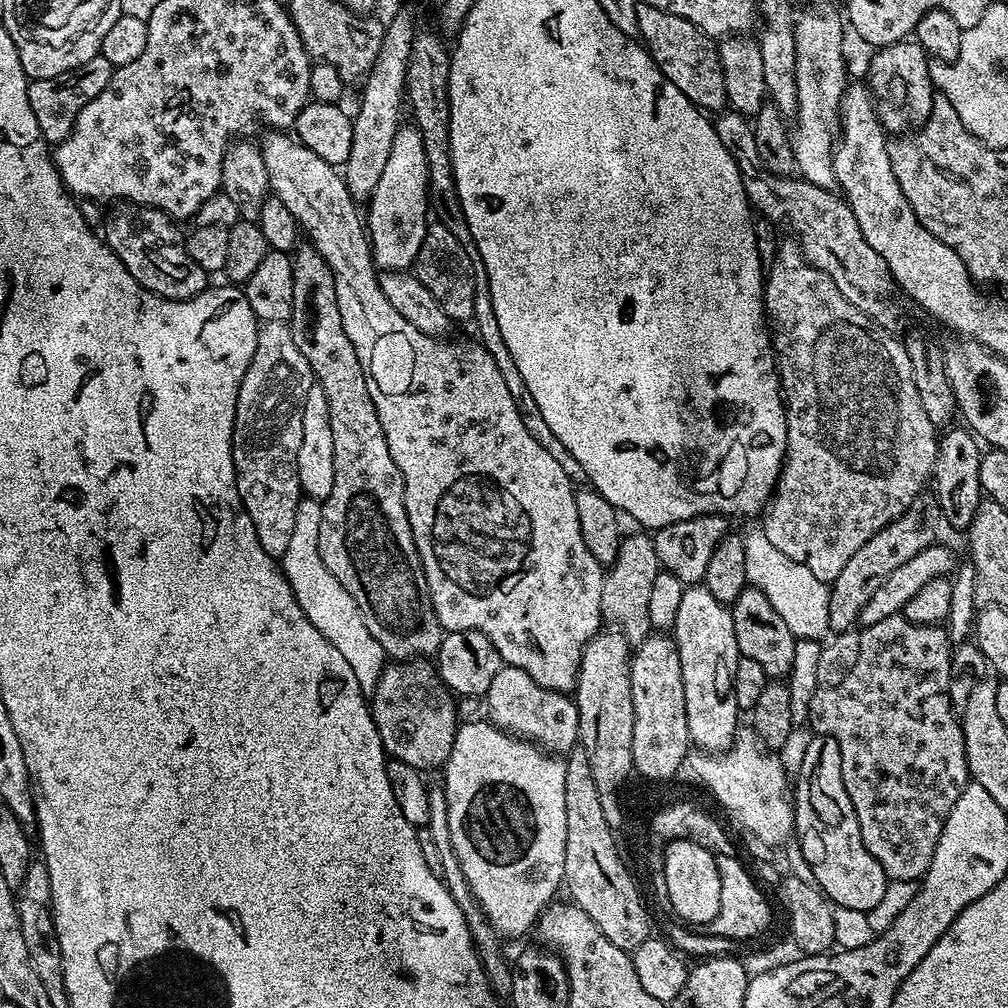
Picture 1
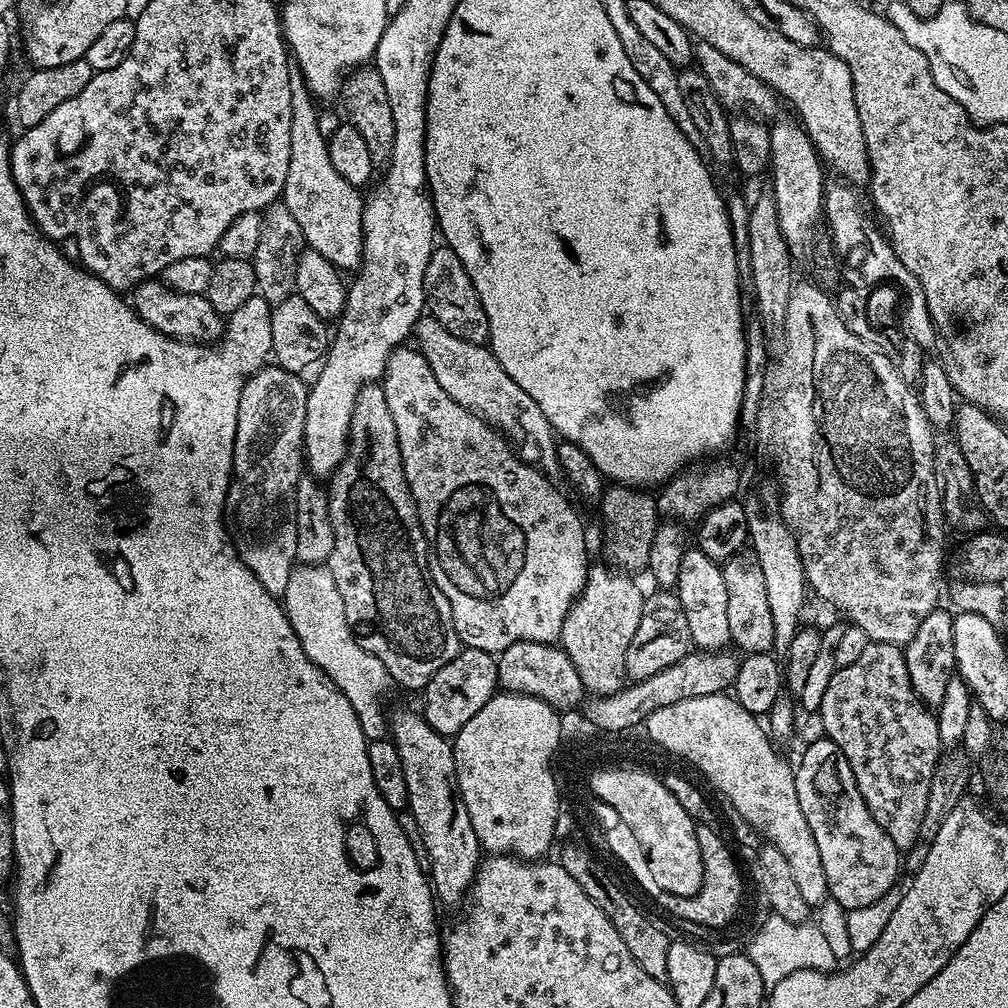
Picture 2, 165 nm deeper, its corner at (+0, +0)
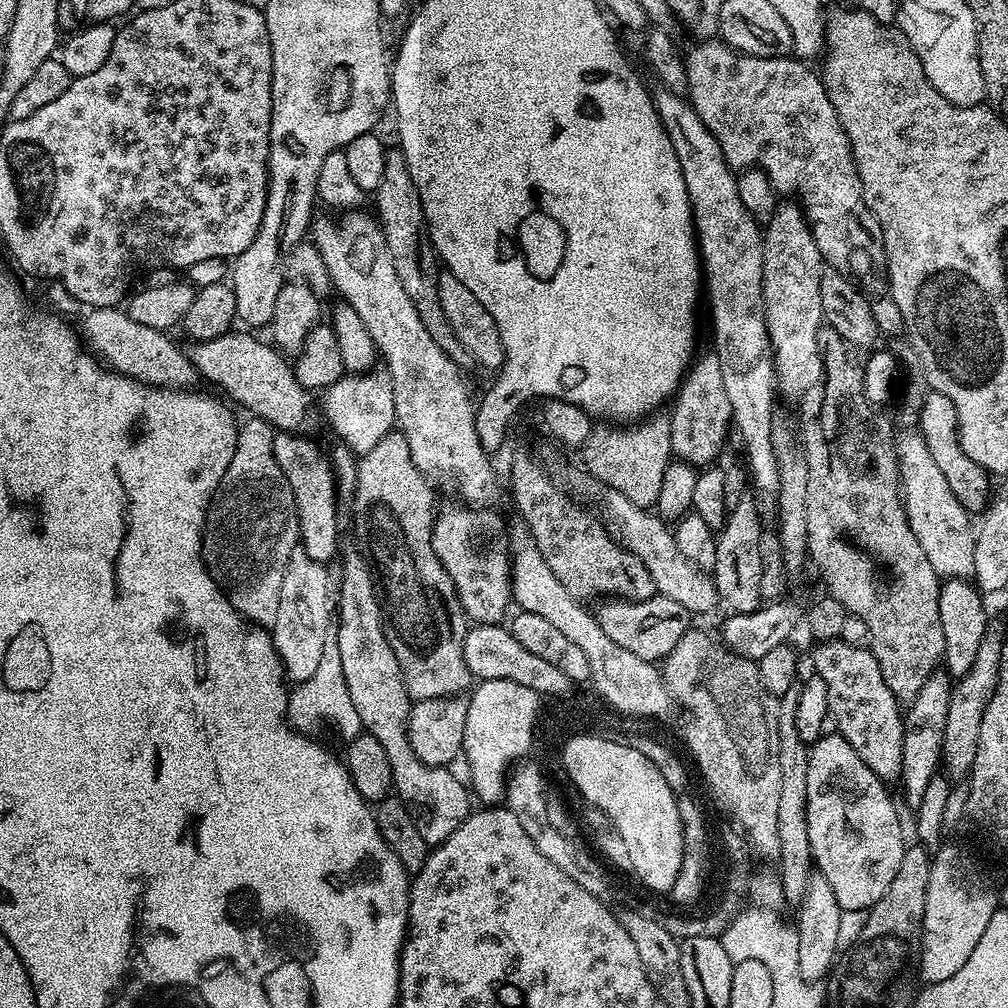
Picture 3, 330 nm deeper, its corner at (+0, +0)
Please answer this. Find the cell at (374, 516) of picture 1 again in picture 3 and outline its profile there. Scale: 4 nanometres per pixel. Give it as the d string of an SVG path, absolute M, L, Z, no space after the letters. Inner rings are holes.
M398 430L388 432L374 450L359 457L356 468L358 482L350 511L356 519L357 534L368 543L366 552L378 581L386 638L394 649L394 658L398 658L398 666L402 666L408 695L417 701L467 693L474 680L463 657L463 640L469 625L454 582L432 545L432 528L436 525L438 511L433 485L420 473L418 466L414 466L414 458L410 458L410 442Z

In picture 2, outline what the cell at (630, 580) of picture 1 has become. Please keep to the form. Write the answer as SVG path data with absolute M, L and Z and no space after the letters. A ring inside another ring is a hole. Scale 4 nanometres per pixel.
M608 486L598 500L598 505L604 511L605 522L612 524L604 540L607 563L625 574L636 574L639 568L647 569L650 542L654 542L656 526L662 520L662 513L656 507L656 496L648 492L651 491L636 486Z

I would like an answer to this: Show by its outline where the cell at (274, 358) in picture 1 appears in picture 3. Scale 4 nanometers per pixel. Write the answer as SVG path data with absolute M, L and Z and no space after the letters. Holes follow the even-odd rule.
M248 418L245 424L243 421L239 425L234 458L230 458L230 466L204 517L202 553L209 574L228 595L228 601L234 606L234 610L241 612L245 620L269 630L278 618L278 602L282 598L282 574L286 574L286 562L290 562L290 554L300 544L300 523L294 490L290 488L286 474L282 474L278 458L274 458L276 433L277 429L268 421L259 418Z

